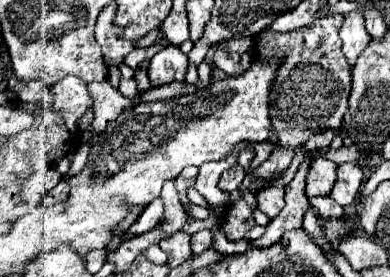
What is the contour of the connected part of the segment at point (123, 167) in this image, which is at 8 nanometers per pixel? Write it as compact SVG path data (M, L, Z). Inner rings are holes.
M257 59L241 77L225 77L205 91L187 93L175 101L155 101L155 103L141 103L131 111L121 113L115 121L111 121L101 135L99 143L91 147L91 155L83 173L69 181L71 195L65 203L43 207L41 211L41 229L43 237L51 237L51 241L71 245L85 255L91 249L105 249L111 241L111 229L119 225L119 221L127 215L129 203L145 207L153 199L159 197L161 187L165 181L175 179L185 167L195 165L201 167L207 161L225 159L241 141L261 143L269 137L271 121L269 121L269 89L273 85L273 77L281 59Z

